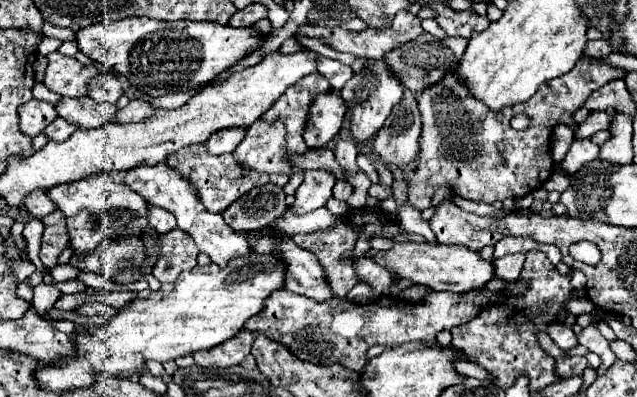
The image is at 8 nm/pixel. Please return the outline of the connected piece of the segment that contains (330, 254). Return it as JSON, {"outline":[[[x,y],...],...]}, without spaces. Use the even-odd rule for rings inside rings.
{"outline":[[[358,208],[358,210],[350,210],[350,212],[344,212],[342,216],[336,218],[336,222],[326,228],[326,230],[320,230],[320,232],[312,232],[312,234],[294,234],[292,240],[304,248],[304,250],[312,250],[314,256],[320,260],[320,264],[324,266],[324,274],[334,290],[334,294],[338,298],[346,298],[346,294],[360,282],[356,270],[354,270],[354,262],[352,262],[352,250],[358,242],[360,236],[364,236],[366,240],[372,240],[376,236],[382,236],[382,238],[388,238],[392,240],[396,234],[402,234],[404,228],[398,224],[398,220],[394,220],[392,216],[388,216],[382,208]]]}

